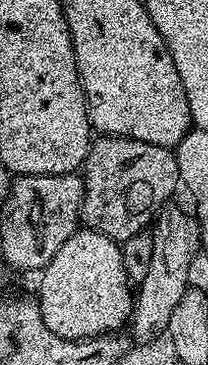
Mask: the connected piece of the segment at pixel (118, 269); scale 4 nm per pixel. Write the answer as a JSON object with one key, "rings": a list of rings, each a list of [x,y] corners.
{"rings":[[[77,228],[70,240],[54,252],[50,264],[44,267],[39,278],[38,305],[50,332],[66,340],[78,340],[107,336],[123,331],[129,325],[134,290],[122,264],[120,246],[105,234]]]}

